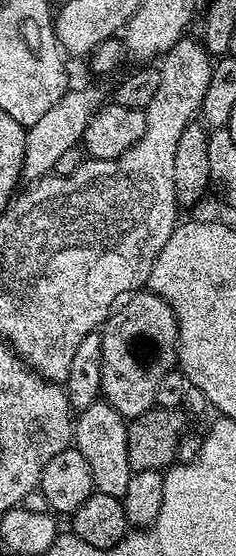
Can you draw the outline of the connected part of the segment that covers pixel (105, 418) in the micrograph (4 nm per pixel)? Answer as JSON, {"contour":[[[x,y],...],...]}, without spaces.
{"contour":[[[104,399],[93,401],[74,417],[73,448],[84,455],[84,463],[88,463],[88,471],[92,471],[92,483],[97,492],[112,495],[121,499],[124,491],[128,491],[128,479],[132,470],[128,463],[128,421]]]}

